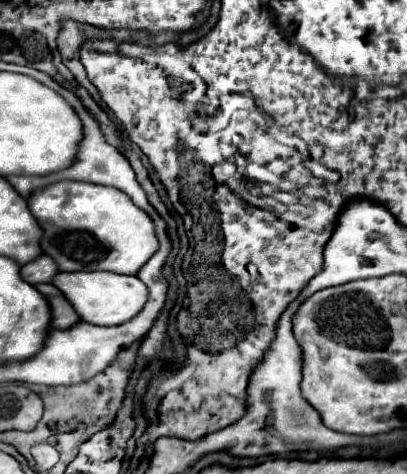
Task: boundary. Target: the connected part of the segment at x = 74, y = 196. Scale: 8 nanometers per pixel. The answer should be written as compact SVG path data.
M62 180L56 184L48 184L46 188L36 188L28 196L28 208L44 232L40 240L42 252L54 258L58 268L64 272L110 270L116 274L136 274L140 266L158 250L154 222L150 220L150 216L136 204L132 204L132 200L126 194L112 186Z

